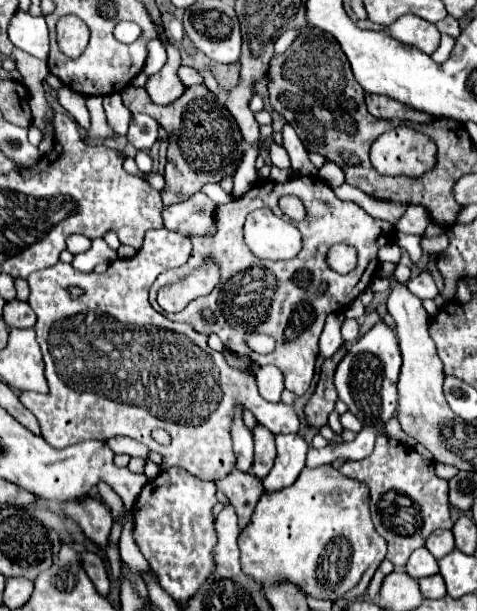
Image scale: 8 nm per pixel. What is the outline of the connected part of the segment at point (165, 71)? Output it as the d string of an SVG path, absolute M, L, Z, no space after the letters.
M158 23L158 33L160 33L160 41L162 41L166 53L168 53L168 61L156 75L152 75L148 79L146 91L148 91L148 95L150 95L150 99L154 103L168 105L168 103L176 101L184 93L186 87L180 81L180 77L178 77L178 69L180 69L180 63L182 63L180 53L178 53L178 49L174 45L168 43L168 37L164 33L162 23Z

